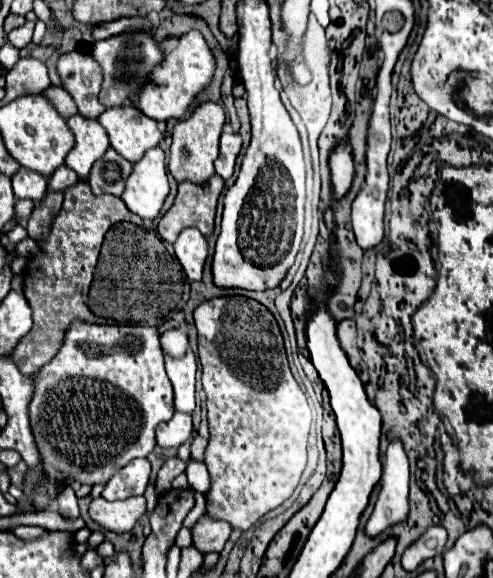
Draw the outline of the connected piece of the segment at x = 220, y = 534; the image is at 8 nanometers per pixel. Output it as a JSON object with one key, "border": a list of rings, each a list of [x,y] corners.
{"border":[[[201,516],[201,520],[193,526],[193,546],[201,552],[221,552],[225,542],[229,540],[231,526],[227,522],[213,520],[209,516]]]}

